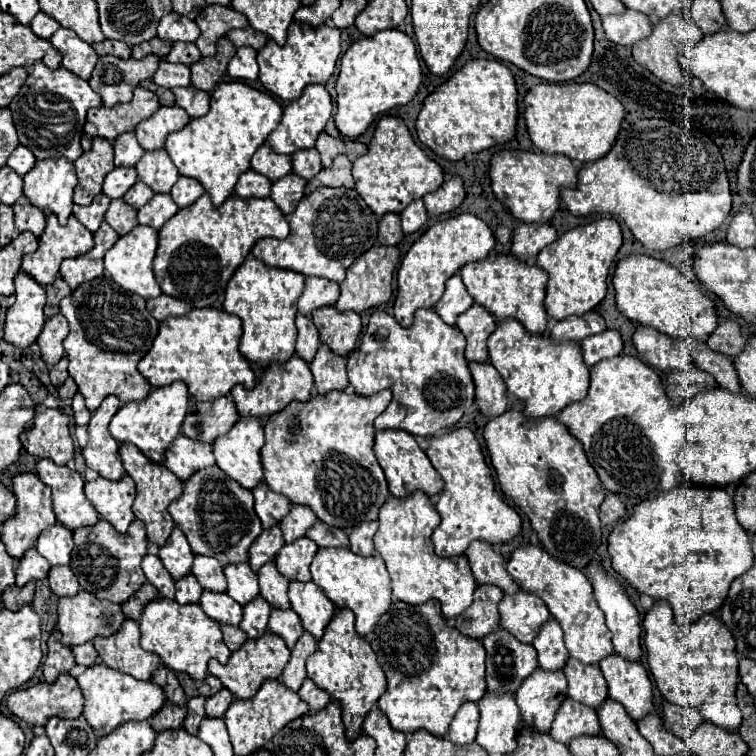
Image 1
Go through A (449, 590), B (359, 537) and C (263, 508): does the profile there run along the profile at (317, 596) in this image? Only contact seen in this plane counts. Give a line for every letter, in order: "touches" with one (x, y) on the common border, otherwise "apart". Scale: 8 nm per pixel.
A: apart
B: apart
C: apart

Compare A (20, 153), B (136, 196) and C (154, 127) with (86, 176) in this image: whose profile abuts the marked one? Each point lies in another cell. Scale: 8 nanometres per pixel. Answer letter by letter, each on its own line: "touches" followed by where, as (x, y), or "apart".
A: apart
B: apart
C: apart

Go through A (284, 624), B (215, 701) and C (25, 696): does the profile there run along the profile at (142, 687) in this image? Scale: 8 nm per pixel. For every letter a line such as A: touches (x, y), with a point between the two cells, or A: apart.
A: apart
B: apart
C: touches (81, 694)

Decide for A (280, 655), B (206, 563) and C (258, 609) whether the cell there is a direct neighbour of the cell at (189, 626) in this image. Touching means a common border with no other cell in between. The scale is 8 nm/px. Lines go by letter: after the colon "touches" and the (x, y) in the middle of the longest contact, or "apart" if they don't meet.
A: touches (218, 661)
B: apart
C: apart

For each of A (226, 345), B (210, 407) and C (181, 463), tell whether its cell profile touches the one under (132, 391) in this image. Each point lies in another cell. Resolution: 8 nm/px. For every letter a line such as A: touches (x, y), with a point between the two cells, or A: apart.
A: touches (144, 355)
B: apart
C: apart

